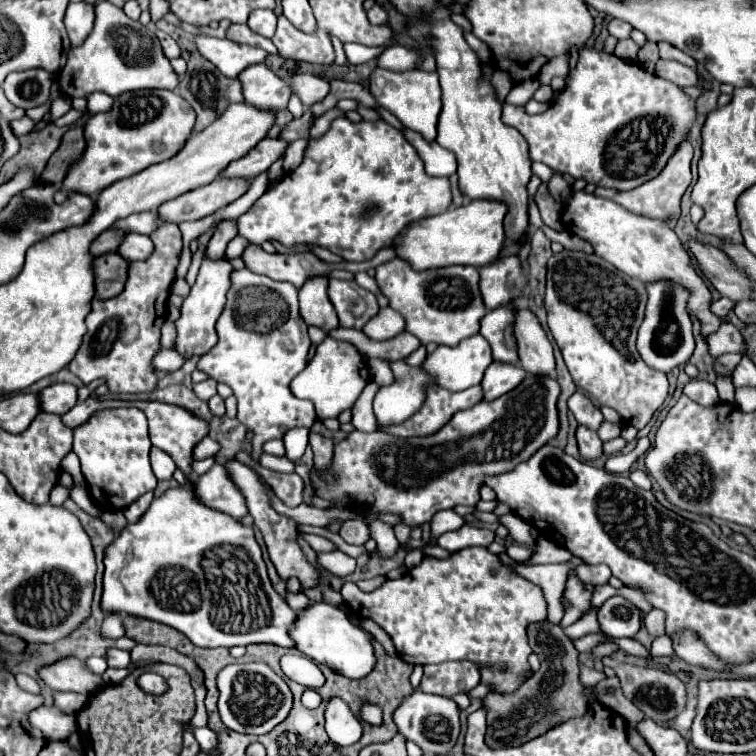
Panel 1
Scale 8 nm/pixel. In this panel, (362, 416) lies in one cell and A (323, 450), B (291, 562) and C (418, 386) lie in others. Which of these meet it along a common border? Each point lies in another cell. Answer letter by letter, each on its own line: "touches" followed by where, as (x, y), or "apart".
A: apart
B: apart
C: touches (372, 407)

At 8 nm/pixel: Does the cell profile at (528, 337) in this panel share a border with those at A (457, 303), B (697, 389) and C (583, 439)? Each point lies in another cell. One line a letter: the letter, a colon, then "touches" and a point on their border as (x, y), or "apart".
A: apart
B: apart
C: apart

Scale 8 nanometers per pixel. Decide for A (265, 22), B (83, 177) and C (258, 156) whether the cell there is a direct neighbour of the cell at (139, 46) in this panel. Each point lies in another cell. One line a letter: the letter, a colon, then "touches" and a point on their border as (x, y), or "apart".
A: apart
B: touches (145, 89)
C: apart

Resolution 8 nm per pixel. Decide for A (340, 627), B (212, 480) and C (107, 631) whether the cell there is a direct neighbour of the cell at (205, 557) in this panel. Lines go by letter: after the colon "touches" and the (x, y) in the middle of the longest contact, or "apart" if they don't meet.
A: touches (288, 630)
B: touches (213, 509)
C: touches (115, 614)

